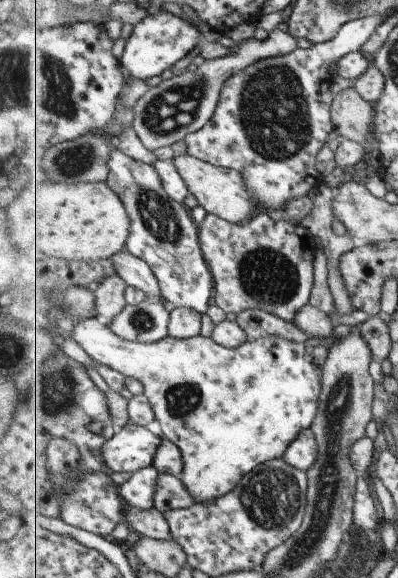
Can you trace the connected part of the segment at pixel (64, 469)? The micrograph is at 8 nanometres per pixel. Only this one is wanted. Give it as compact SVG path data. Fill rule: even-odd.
M66 438L51 440L47 454L54 494L57 493L60 496L61 520L110 539L109 534L113 534L113 530L123 523L123 502L111 478L101 471L98 473L85 471L82 466L83 455L79 447Z

